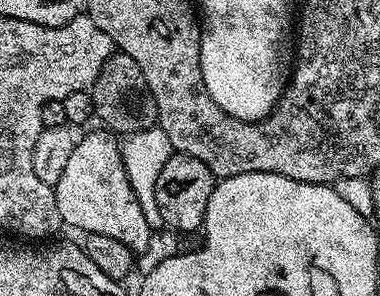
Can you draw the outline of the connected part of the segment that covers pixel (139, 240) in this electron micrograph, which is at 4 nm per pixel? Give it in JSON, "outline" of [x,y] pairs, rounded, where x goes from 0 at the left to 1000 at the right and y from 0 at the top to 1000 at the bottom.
{"outline":[[[287,443],[208,459],[158,605],[142,622],[147,699],[158,699],[166,764],[216,774],[218,791],[250,787],[316,807],[358,861],[389,834],[400,767],[379,740],[379,713],[342,628],[326,564],[313,466]]]}

